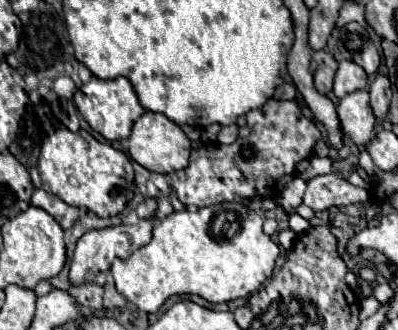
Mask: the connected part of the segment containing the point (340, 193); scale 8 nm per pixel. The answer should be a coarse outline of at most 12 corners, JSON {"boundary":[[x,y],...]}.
{"boundary":[[340,173],[308,181],[304,205],[314,212],[332,205],[368,203],[370,191]]}

